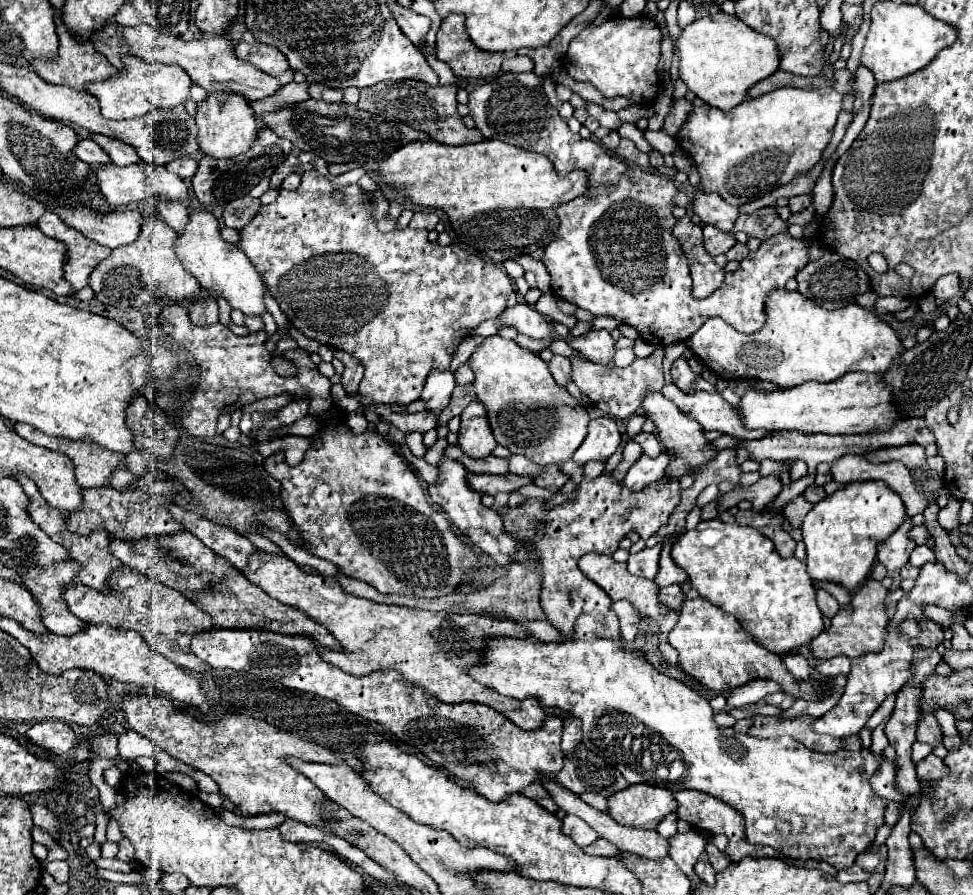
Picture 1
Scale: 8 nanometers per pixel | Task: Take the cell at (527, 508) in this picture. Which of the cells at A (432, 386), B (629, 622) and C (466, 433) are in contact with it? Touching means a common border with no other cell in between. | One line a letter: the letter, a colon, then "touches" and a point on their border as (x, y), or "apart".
A: apart
B: touches (618, 622)
C: apart

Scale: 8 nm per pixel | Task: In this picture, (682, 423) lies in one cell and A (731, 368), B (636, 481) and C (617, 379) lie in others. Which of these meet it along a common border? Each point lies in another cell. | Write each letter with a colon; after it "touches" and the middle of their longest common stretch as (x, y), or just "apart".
A: apart
B: touches (670, 462)
C: touches (645, 393)

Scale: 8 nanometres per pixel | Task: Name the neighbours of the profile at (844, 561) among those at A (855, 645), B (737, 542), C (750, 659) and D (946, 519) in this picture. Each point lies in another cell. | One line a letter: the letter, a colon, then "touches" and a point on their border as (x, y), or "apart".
A: touches (861, 585)
B: touches (809, 575)
C: apart
D: apart

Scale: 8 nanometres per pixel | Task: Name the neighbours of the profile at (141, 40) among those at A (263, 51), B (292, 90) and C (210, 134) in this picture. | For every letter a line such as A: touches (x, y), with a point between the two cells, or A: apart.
A: touches (256, 67)
B: touches (266, 96)
C: touches (231, 92)

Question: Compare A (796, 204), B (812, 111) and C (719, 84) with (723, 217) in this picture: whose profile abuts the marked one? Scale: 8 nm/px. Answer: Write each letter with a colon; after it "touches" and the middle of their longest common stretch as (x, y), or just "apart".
A: apart
B: touches (721, 198)
C: apart

